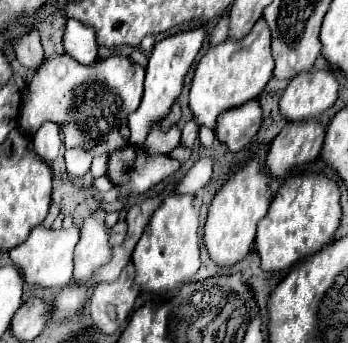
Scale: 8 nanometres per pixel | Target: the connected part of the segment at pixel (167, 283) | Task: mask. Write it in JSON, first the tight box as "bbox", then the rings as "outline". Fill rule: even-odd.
{"bbox":[132,195,200,291],"outline":[[[168,195],[164,203],[154,211],[142,239],[138,241],[132,263],[136,267],[134,283],[142,291],[172,291],[188,283],[200,269],[200,235],[198,235],[198,211],[192,195]]]}

